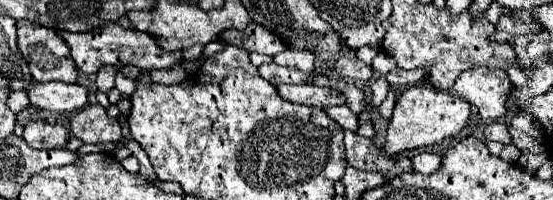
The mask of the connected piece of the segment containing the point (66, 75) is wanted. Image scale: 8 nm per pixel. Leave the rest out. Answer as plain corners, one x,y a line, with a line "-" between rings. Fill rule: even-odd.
18,20
18,50
22,52
34,80
38,80
38,82
60,80
60,82
66,82
66,84
76,82
76,74
78,74
76,64
72,62
68,44
64,42
64,38
58,30
40,26
40,24
30,22
30,20

